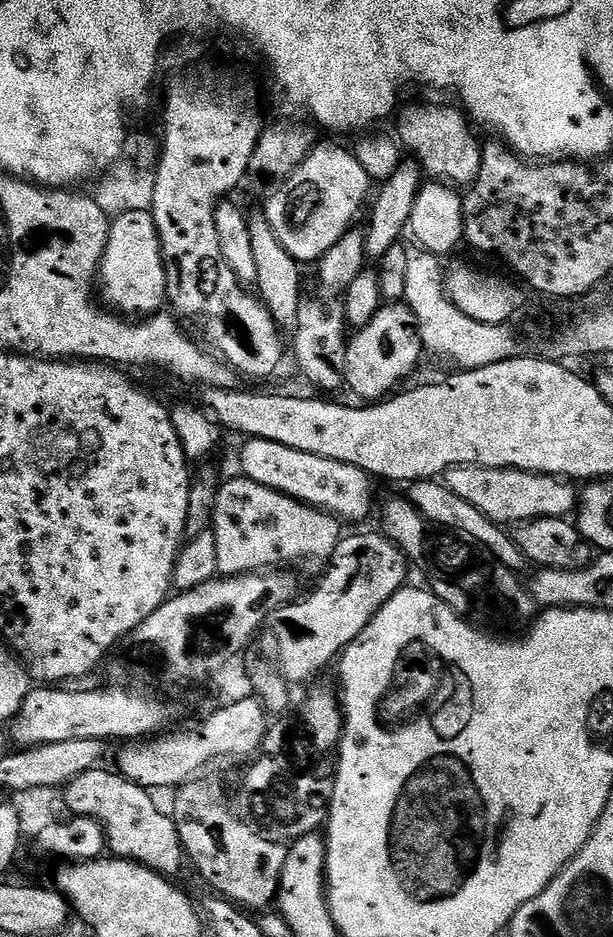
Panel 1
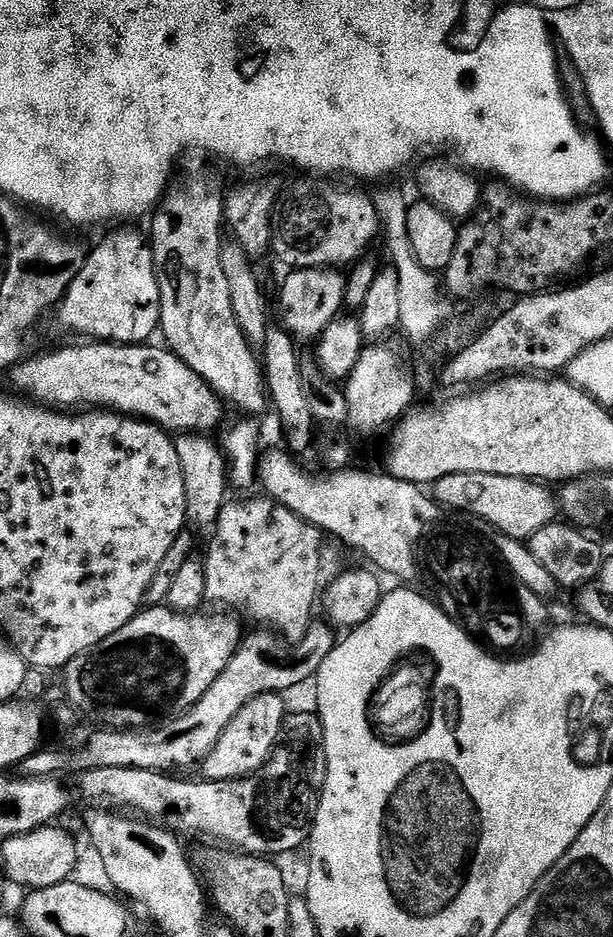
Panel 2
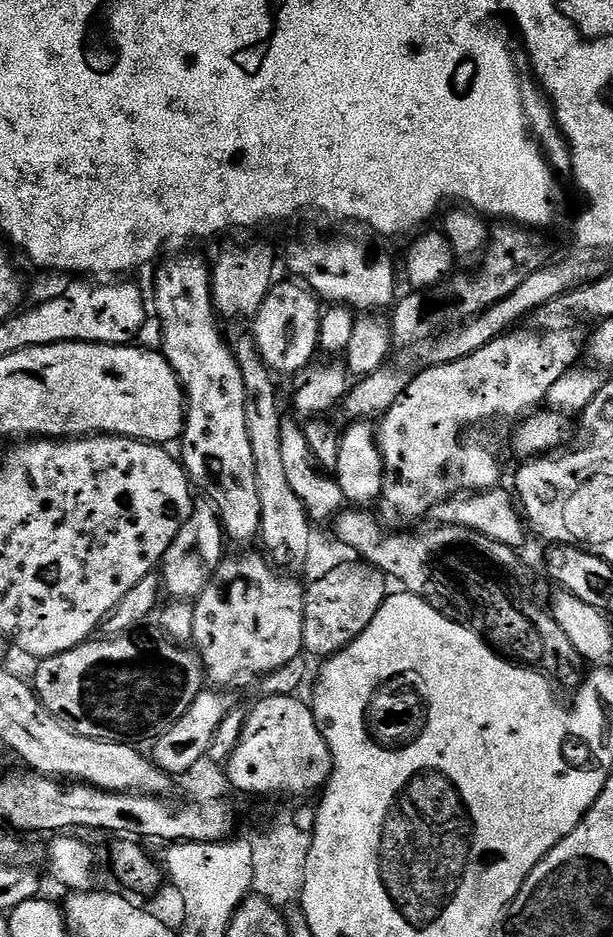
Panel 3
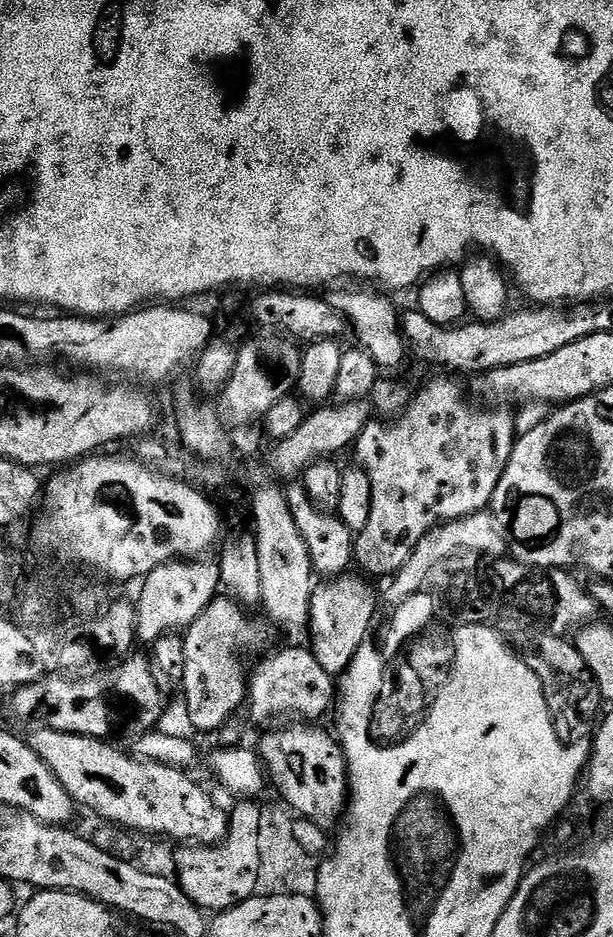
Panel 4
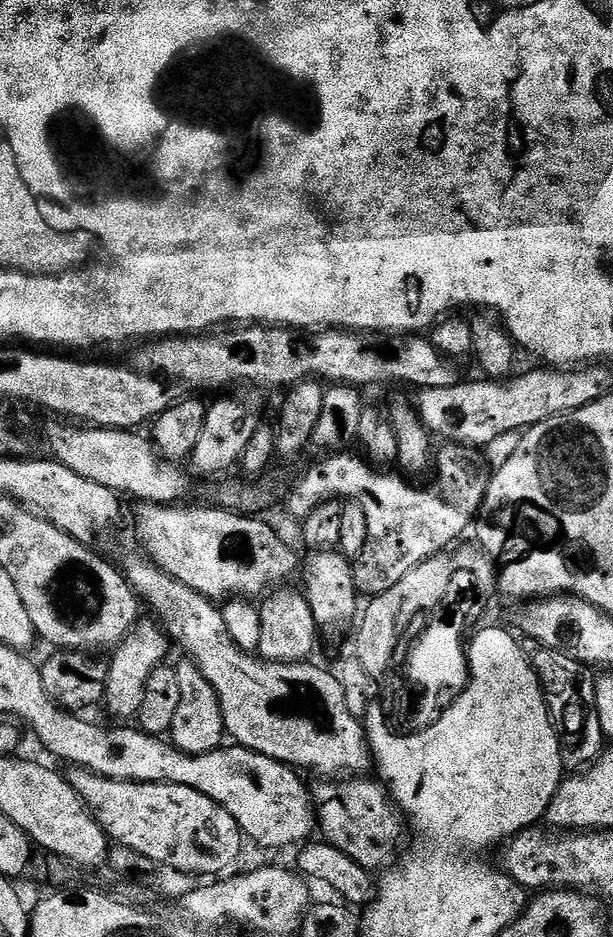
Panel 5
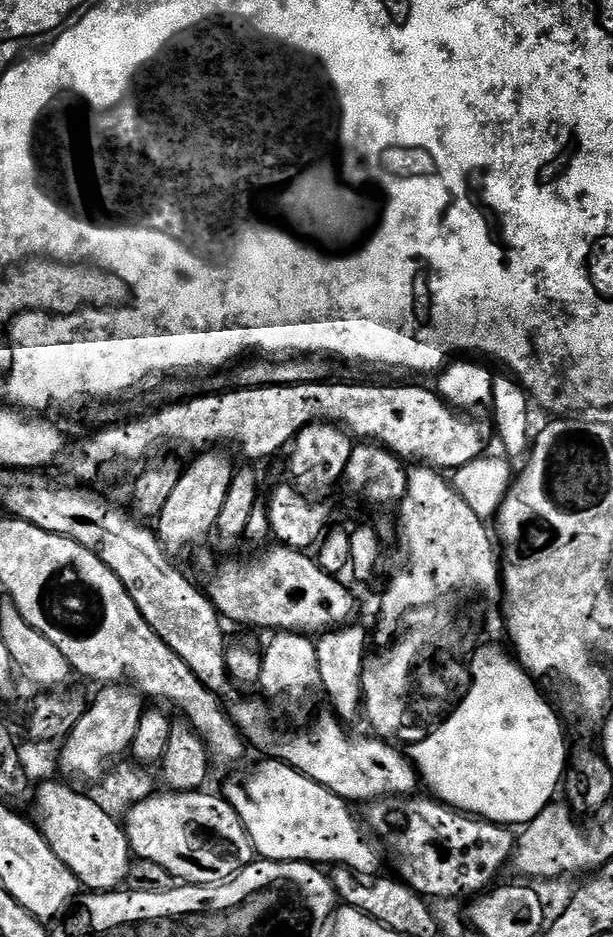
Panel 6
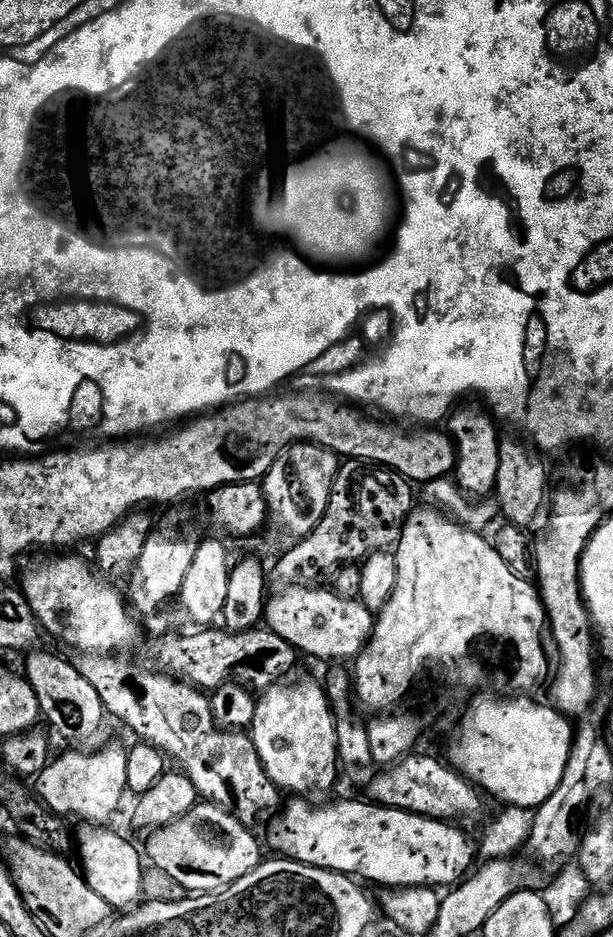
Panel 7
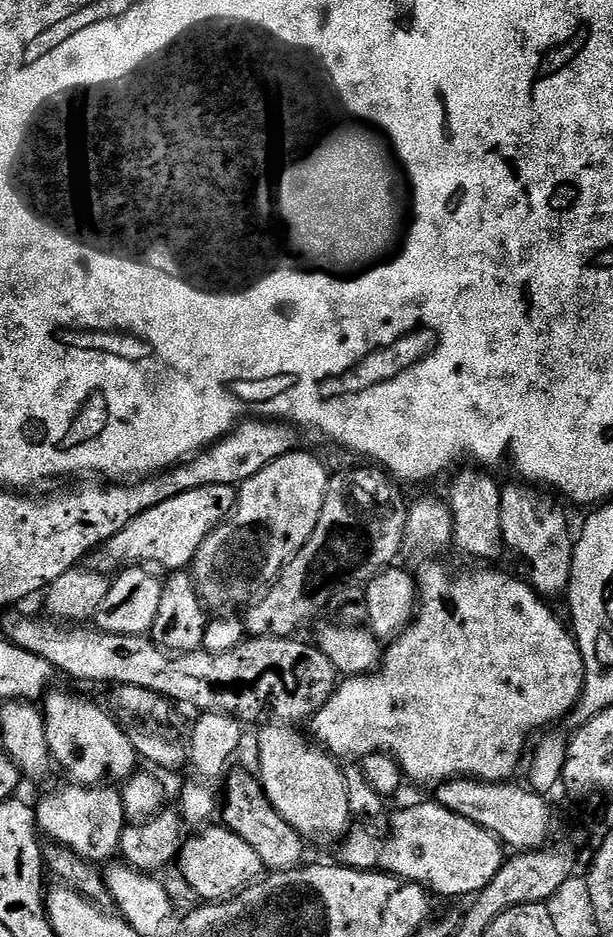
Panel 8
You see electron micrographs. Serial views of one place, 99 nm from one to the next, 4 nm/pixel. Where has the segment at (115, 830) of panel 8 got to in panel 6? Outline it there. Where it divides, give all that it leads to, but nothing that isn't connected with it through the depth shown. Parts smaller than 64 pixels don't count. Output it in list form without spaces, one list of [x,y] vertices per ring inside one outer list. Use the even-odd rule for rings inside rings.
[[[113,682],[99,689],[101,692],[97,696],[91,697],[86,714],[82,714],[82,718],[78,718],[78,722],[74,726],[74,730],[63,741],[59,752],[59,767],[65,772],[77,772],[80,776],[94,776],[100,778],[105,775],[106,769],[117,758],[123,757],[134,742],[134,734],[142,731],[140,719],[144,716],[144,704],[141,693],[135,687],[129,686],[124,682]]]

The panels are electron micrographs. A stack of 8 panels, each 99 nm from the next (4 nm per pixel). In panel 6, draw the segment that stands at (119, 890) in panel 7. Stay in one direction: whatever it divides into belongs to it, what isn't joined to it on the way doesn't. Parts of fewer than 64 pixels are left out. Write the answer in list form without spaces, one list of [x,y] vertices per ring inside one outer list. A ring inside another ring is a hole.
[[[47,779],[39,785],[36,792],[36,816],[34,823],[40,833],[46,838],[50,850],[62,858],[77,880],[85,889],[94,892],[110,892],[121,887],[120,884],[128,876],[128,863],[134,857],[128,847],[128,833],[124,831],[123,823],[117,817],[106,814],[97,803],[92,802],[90,795],[84,792],[75,792],[68,784],[59,784],[59,779]]]

